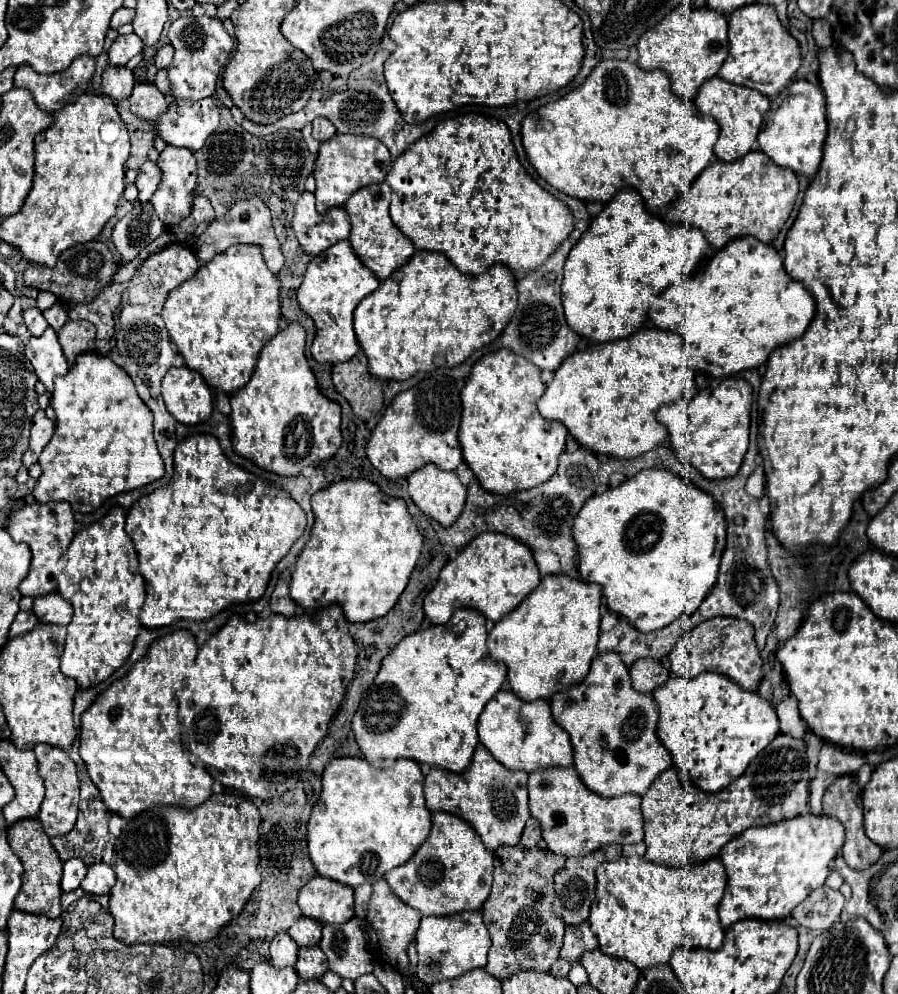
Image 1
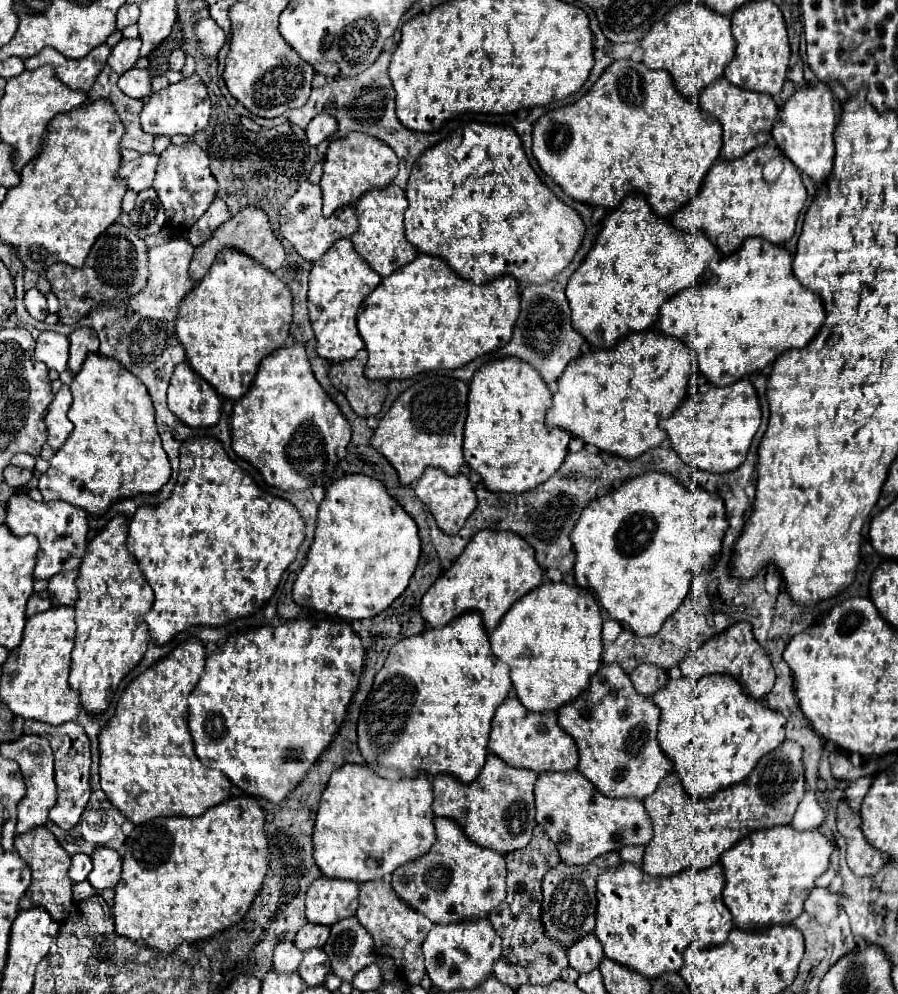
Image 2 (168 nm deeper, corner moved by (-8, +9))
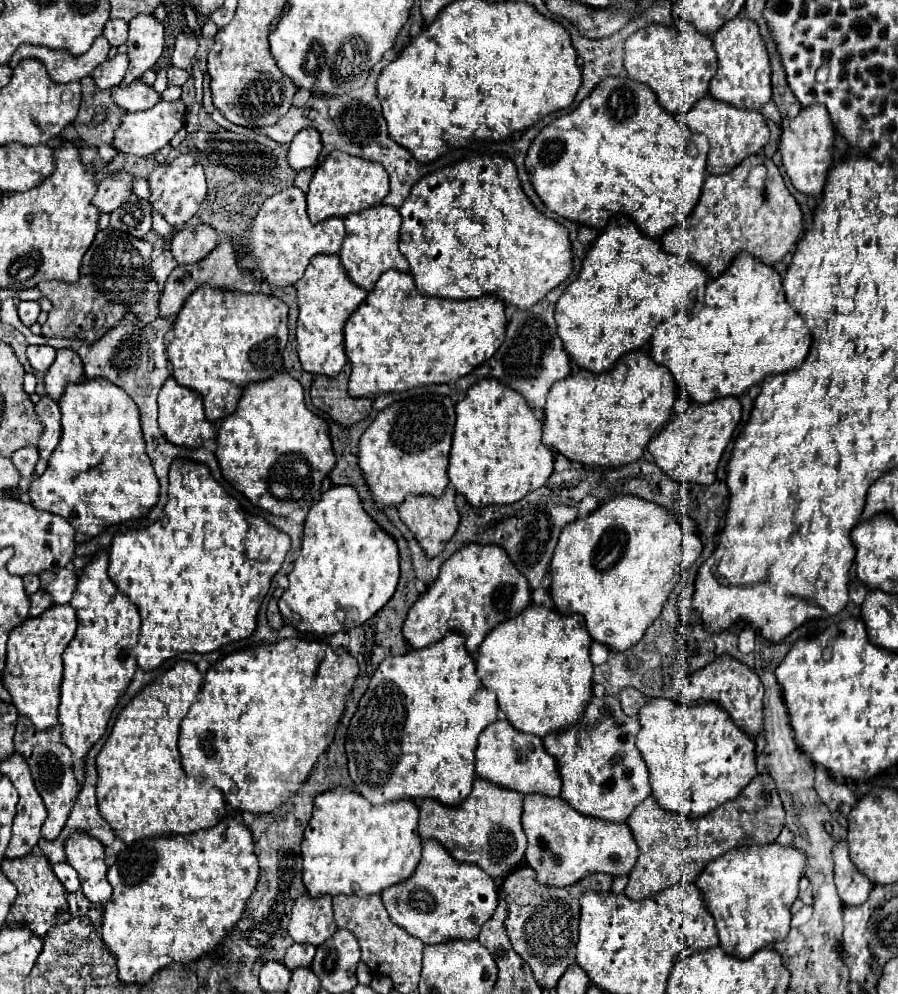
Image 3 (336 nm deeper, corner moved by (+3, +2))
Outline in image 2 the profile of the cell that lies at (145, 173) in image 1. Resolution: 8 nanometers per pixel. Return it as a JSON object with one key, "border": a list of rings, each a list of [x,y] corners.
{"border":[[[147,153],[147,155],[139,155],[137,159],[129,161],[129,163],[121,163],[119,171],[117,171],[117,179],[125,179],[127,189],[133,191],[143,191],[149,189],[153,185],[155,179],[155,169],[157,169],[157,155],[155,153]]]}

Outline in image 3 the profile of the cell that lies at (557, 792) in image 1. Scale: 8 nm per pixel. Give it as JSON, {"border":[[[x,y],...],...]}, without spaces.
{"border":[[[526,794],[522,826],[528,836],[526,862],[536,870],[536,880],[546,886],[570,886],[592,872],[606,872],[610,876],[628,874],[638,860],[638,846],[626,822],[586,816],[560,796]]]}

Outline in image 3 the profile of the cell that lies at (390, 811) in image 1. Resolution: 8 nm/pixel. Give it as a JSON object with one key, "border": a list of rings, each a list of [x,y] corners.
{"border":[[[336,786],[316,796],[314,812],[306,826],[302,840],[302,860],[304,860],[304,884],[310,896],[320,894],[380,894],[388,886],[404,882],[422,856],[420,836],[418,836],[418,806],[414,800],[394,800],[384,804],[372,804],[364,796],[346,786]]]}

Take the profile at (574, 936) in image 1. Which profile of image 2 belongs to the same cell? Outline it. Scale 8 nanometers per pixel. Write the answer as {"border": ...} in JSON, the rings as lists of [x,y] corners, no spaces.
{"border":[[[593,933],[585,935],[583,939],[579,939],[569,951],[567,951],[567,957],[569,957],[569,965],[579,973],[589,973],[593,969],[599,967],[601,959],[603,959],[603,945],[597,943],[597,937]]]}

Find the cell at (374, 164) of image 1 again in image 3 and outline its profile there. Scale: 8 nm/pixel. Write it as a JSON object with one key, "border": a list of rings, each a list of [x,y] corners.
{"border":[[[334,150],[326,156],[324,164],[316,168],[314,178],[310,182],[310,190],[306,194],[308,216],[310,222],[322,222],[330,216],[344,218],[352,212],[360,212],[364,208],[380,204],[386,194],[388,194],[388,174],[384,166],[360,156]]]}

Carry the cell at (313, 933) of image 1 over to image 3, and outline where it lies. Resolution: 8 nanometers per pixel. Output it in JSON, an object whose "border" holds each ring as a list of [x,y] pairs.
{"border":[[[292,944],[288,950],[286,950],[286,956],[284,956],[284,964],[294,970],[298,966],[310,966],[312,964],[312,958],[314,958],[314,946],[312,944]]]}

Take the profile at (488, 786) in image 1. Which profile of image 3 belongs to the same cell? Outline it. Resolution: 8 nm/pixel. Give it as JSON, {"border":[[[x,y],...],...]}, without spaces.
{"border":[[[476,778],[470,796],[460,806],[446,806],[426,798],[420,804],[418,830],[422,838],[438,840],[458,862],[482,866],[492,878],[506,878],[524,858],[526,834],[520,824],[524,796],[490,780]]]}

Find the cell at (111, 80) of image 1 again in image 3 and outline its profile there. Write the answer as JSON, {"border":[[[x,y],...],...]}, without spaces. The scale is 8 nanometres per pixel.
{"border":[[[134,80],[128,86],[122,86],[122,84],[114,86],[112,98],[120,108],[124,108],[128,112],[148,110],[150,106],[154,106],[160,100],[160,96],[154,92],[154,88],[144,84],[142,80]]]}

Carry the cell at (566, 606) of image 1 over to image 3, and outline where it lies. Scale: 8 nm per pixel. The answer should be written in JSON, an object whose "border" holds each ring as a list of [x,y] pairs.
{"border":[[[530,604],[514,618],[496,624],[496,628],[490,630],[490,634],[484,638],[476,658],[478,678],[482,684],[486,684],[486,688],[496,692],[500,710],[516,730],[544,738],[544,734],[562,730],[564,726],[570,726],[582,718],[584,706],[592,696],[592,662],[588,652],[590,644],[592,638],[580,614],[564,616],[558,610]]]}

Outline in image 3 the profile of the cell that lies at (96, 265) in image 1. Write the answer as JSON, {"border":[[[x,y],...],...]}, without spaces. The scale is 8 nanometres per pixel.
{"border":[[[98,230],[94,244],[88,248],[80,268],[80,280],[74,284],[50,280],[40,282],[38,290],[52,302],[42,334],[48,338],[102,338],[112,324],[120,322],[126,312],[134,312],[142,322],[158,316],[158,288],[150,272],[152,246],[146,240],[120,234],[118,230]]]}

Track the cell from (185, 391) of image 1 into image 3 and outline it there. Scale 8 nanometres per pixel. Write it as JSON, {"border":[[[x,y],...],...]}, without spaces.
{"border":[[[168,378],[168,380],[164,382],[164,386],[160,388],[158,406],[160,406],[160,414],[158,414],[160,430],[164,432],[164,436],[166,436],[172,444],[198,448],[198,446],[202,446],[208,438],[214,438],[214,436],[216,436],[212,422],[204,416],[202,396],[200,396],[196,390],[188,390],[186,386],[180,386],[174,378]]]}

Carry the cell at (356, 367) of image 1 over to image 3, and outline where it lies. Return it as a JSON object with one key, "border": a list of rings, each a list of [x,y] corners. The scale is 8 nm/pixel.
{"border":[[[348,362],[342,372],[334,378],[330,376],[316,376],[310,388],[312,404],[334,418],[344,428],[354,426],[356,422],[364,420],[372,408],[370,398],[354,398],[346,390],[346,382],[350,378],[352,364]]]}

